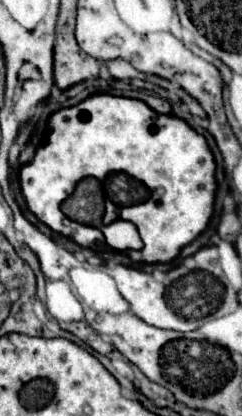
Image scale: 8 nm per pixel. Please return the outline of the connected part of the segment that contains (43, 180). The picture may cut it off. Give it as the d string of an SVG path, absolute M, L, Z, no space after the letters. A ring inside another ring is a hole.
M95 94L77 106L57 110L49 118L49 124L51 134L47 144L35 152L31 162L21 166L19 182L29 210L53 232L69 236L85 248L91 248L103 240L103 234L97 228L67 220L59 210L59 204L73 192L75 184L87 176L95 176L103 184L107 200L103 220L115 220L119 216L121 220L129 220L139 228L145 246L141 250L127 252L133 262L169 262L183 246L193 242L207 228L215 202L215 160L205 138L187 126L185 120L169 114L157 114L145 102L135 98ZM113 184L117 184L117 204L109 200L109 188L113 188Z

